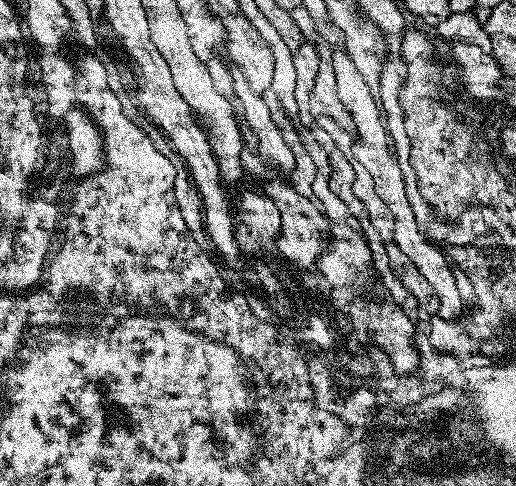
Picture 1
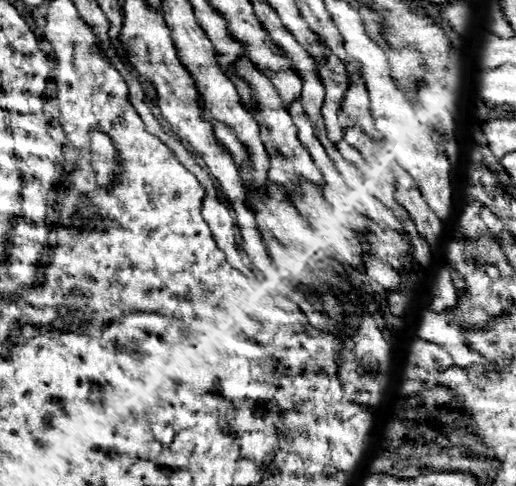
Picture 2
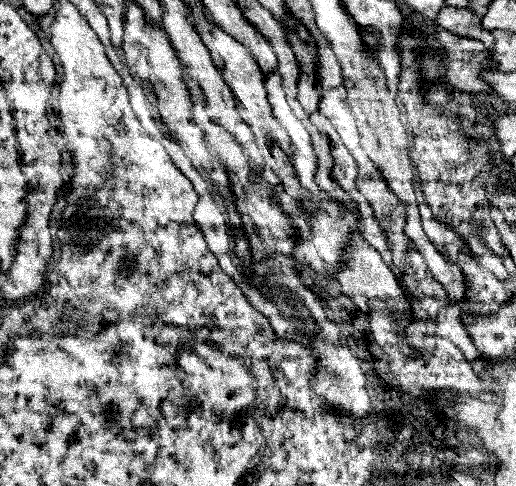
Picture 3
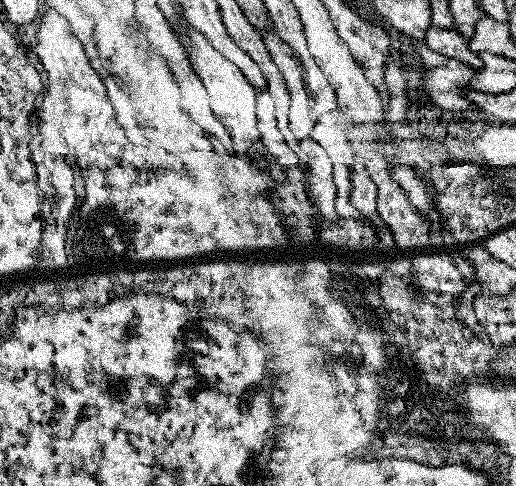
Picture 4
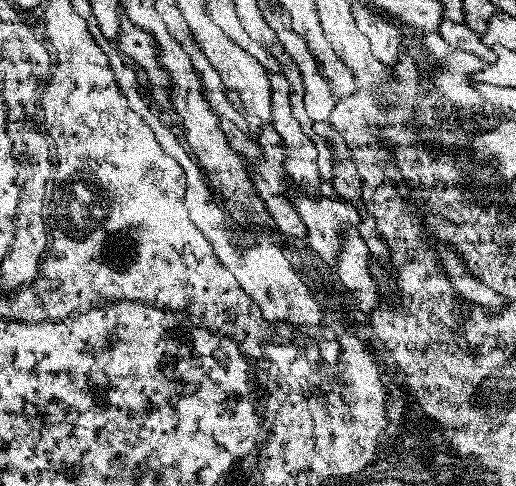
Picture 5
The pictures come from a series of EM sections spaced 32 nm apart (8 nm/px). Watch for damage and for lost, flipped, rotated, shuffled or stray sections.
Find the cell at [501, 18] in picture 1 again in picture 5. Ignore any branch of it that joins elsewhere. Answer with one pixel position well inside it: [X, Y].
[502, 29]

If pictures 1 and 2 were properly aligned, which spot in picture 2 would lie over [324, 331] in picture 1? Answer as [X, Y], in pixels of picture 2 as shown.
[381, 341]

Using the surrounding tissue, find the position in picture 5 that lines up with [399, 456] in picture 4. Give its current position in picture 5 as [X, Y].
[392, 480]

